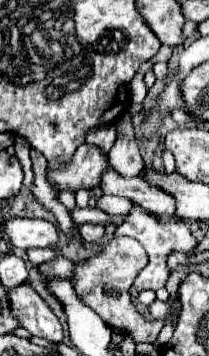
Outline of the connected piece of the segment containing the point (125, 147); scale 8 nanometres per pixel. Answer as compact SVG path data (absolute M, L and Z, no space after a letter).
M122 114L116 124L122 130L120 130L120 136L116 138L114 148L108 154L108 162L112 170L116 170L120 176L126 176L126 178L138 176L142 168L142 156L138 154L138 144L132 134L132 118L128 114Z

